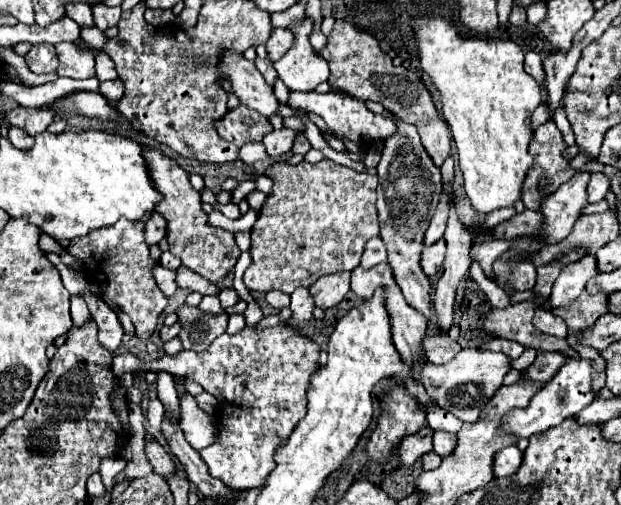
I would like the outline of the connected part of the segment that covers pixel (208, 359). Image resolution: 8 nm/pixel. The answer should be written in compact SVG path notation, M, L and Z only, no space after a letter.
M246 325L236 335L220 335L214 343L202 351L180 351L176 357L164 355L156 361L138 359L130 351L120 351L112 361L116 377L134 371L168 371L172 375L186 377L204 387L218 399L220 411L214 421L218 427L216 441L202 449L200 455L208 465L208 471L232 489L260 487L270 475L274 453L280 443L290 435L292 427L306 415L306 389L310 377L320 369L320 347L290 325L274 325L256 331L256 325Z

